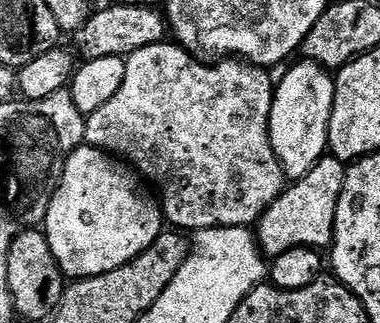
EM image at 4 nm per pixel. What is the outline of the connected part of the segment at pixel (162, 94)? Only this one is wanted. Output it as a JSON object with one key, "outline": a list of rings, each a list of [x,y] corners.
{"outline":[[[173,41],[147,45],[147,49],[139,49],[134,55],[125,59],[125,76],[123,85],[119,85],[119,93],[115,93],[115,97],[111,97],[107,105],[95,109],[95,113],[91,113],[86,118],[85,143],[91,147],[98,147],[100,151],[108,151],[110,155],[128,163],[152,184],[155,191],[157,186],[156,194],[159,196],[161,214],[170,228],[180,229],[182,232],[189,231],[188,233],[196,233],[208,227],[252,228],[261,222],[269,206],[284,193],[287,186],[285,171],[275,157],[275,149],[271,149],[269,114],[273,104],[275,83],[274,80],[269,80],[269,75],[270,72],[266,68],[255,67],[244,61],[217,61],[210,65],[198,59],[197,56],[189,54],[184,47]]]}

